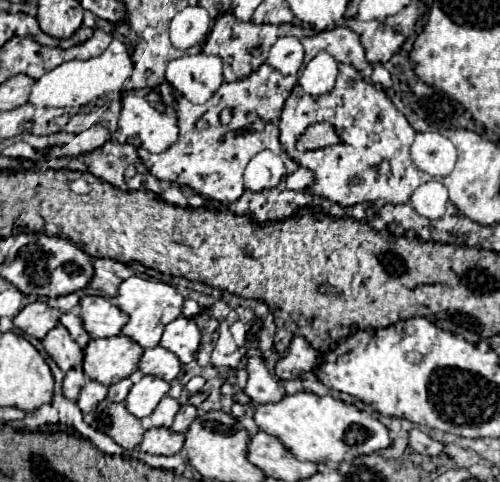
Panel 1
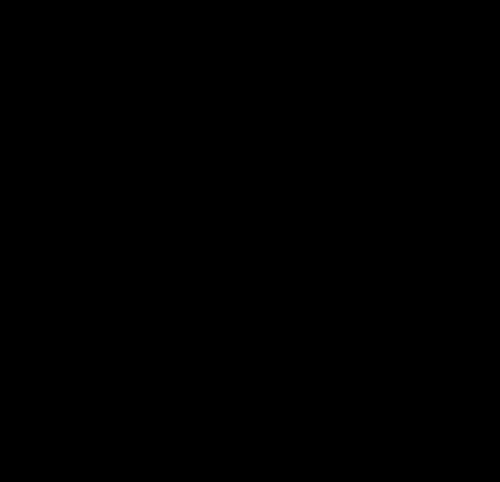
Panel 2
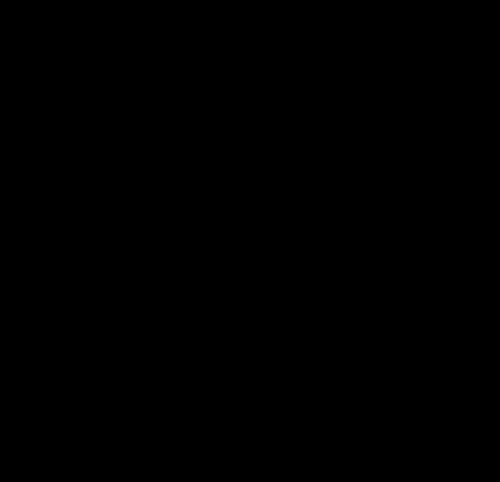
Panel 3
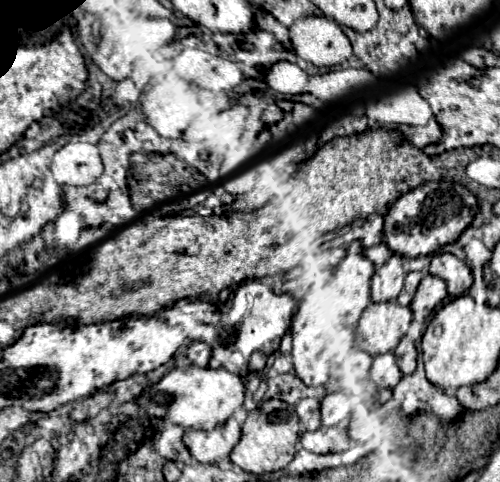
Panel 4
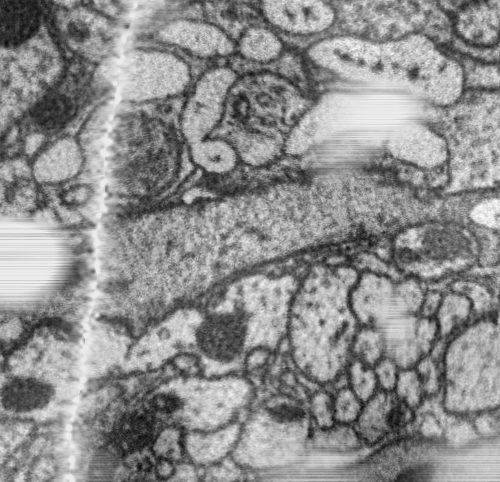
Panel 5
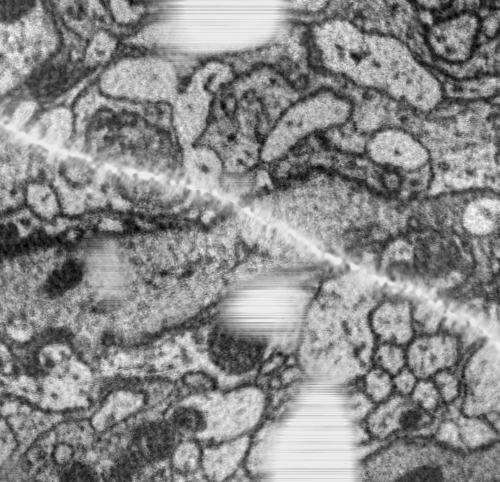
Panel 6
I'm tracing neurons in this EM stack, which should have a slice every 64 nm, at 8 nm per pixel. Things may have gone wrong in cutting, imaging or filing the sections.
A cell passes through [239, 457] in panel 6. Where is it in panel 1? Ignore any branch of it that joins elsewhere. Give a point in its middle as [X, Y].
[271, 459]

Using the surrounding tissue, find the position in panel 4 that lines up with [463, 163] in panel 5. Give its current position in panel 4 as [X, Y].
[445, 121]

